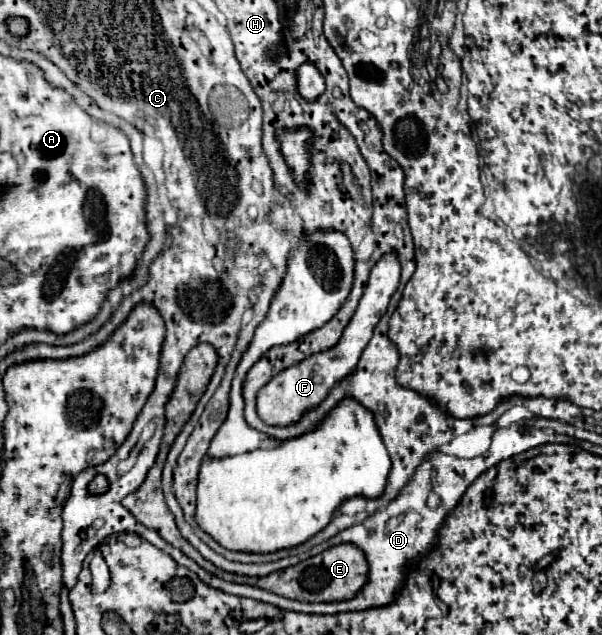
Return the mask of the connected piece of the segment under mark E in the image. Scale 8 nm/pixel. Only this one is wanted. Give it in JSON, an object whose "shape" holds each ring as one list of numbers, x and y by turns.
{"shape":[[338,545,326,549,324,553,300,561,294,567,276,571,268,575,268,583,260,583,260,589,272,591,276,595,304,601,304,603,338,603,354,599,362,587,368,583,368,559,356,545]]}

